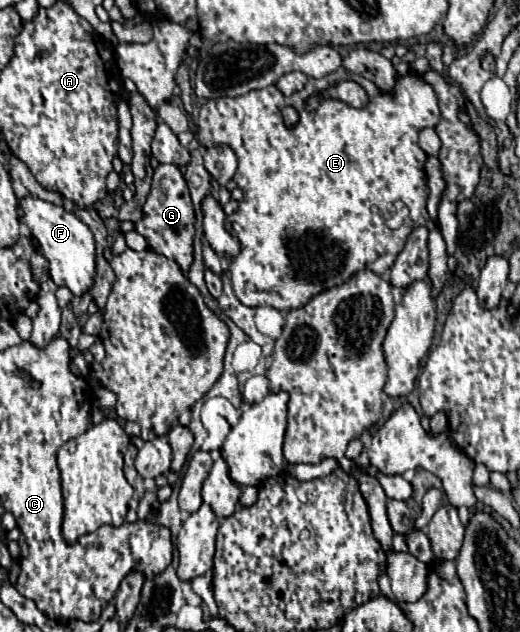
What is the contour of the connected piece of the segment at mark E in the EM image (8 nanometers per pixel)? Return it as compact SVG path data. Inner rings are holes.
M342 66L322 78L308 78L304 90L292 96L284 96L276 86L268 86L236 98L208 100L196 120L198 138L204 146L228 144L236 152L238 170L234 180L244 192L238 210L228 216L240 240L240 254L232 258L232 288L236 298L244 306L272 306L288 312L362 268L376 274L390 268L406 244L410 230L430 220L426 212L426 154L418 146L418 132L426 126L436 126L440 118L438 96L420 74L398 74L394 90L382 92L374 82ZM342 80L352 80L366 90L368 104L364 108L354 108L334 98L322 98L314 112L306 108L308 98L322 94ZM284 106L294 106L300 114L300 122L294 128L284 126L280 114ZM396 200L408 206L410 216L400 228L390 230L386 226L386 212L392 212Z

